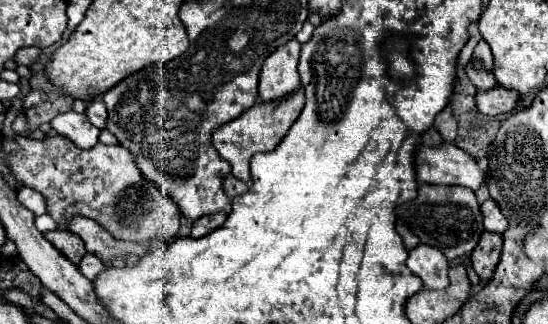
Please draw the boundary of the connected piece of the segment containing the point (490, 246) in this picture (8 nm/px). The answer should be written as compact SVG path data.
M495 232L481 234L479 244L471 252L471 266L479 274L481 282L487 284L493 278L493 272L501 258L501 248L503 248L501 234L495 234Z

